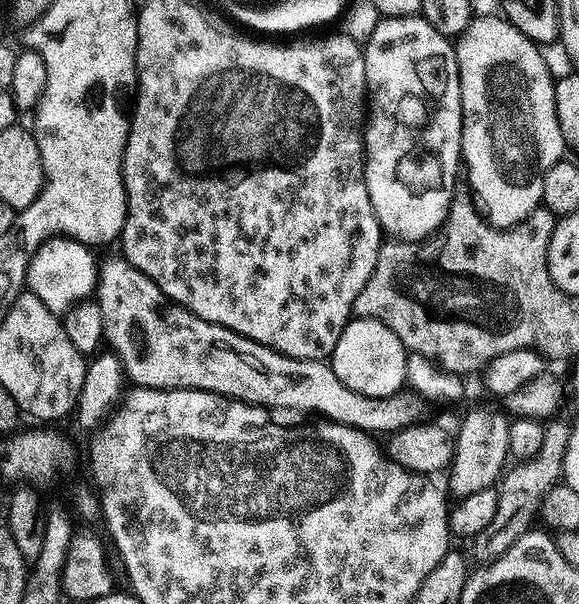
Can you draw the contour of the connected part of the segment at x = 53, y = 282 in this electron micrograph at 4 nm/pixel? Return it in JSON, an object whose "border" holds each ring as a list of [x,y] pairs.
{"border":[[[55,237],[40,245],[38,252],[26,270],[26,287],[29,294],[40,297],[48,309],[65,313],[82,300],[89,300],[98,285],[99,264],[94,263],[94,255],[89,246],[76,239]]]}

